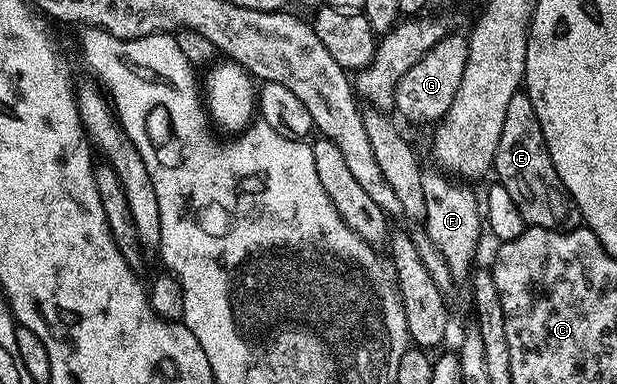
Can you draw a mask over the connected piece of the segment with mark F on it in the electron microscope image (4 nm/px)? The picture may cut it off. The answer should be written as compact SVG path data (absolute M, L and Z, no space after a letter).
M425 172L422 179L426 197L426 217L422 228L428 232L427 244L433 245L438 255L446 259L446 267L453 282L467 282L474 272L476 252L480 249L480 205L475 195L464 186L467 184L457 183L441 172L435 172Z

